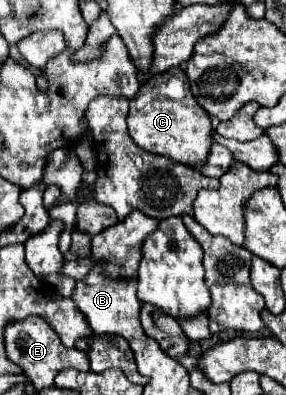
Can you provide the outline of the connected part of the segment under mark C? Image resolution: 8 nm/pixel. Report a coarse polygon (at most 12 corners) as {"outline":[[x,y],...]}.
{"outline":[[181,67],[131,99],[141,149],[189,167],[213,145],[211,117]]}

